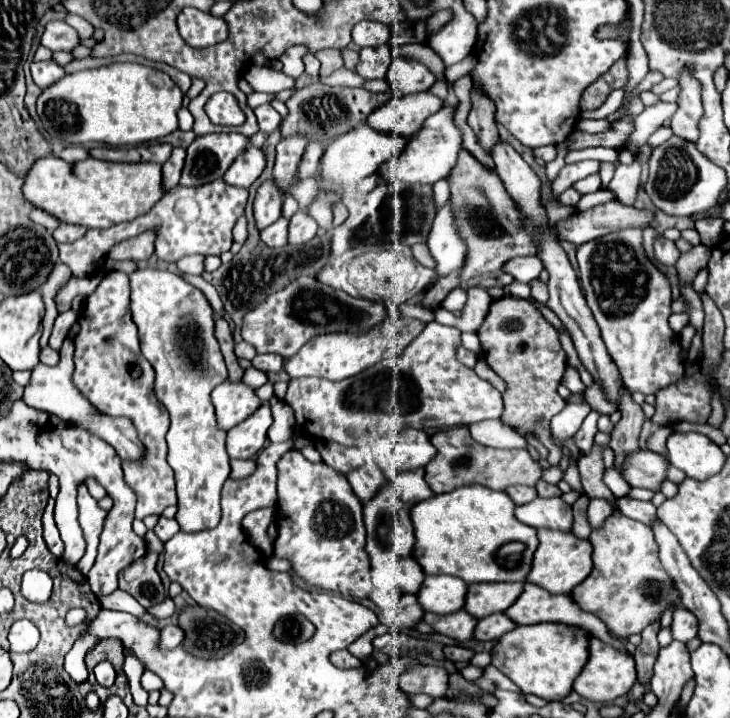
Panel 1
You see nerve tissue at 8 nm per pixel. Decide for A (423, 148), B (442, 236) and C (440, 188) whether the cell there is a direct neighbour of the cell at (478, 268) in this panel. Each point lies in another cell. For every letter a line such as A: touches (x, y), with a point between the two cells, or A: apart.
A: touches (455, 162)
B: touches (458, 233)
C: touches (448, 189)

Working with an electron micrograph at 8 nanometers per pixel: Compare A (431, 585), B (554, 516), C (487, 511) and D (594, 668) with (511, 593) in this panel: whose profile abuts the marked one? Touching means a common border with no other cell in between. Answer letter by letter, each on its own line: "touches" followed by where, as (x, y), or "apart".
A: touches (464, 596)
B: apart
C: touches (496, 581)
D: apart

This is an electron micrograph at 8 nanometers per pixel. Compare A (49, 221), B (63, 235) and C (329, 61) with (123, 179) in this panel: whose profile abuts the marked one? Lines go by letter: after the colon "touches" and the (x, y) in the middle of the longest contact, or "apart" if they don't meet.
A: touches (49, 212)
B: touches (73, 223)
C: apart

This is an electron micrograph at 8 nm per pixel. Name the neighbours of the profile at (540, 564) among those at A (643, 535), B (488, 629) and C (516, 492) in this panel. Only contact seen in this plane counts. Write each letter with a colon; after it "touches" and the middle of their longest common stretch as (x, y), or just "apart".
A: touches (591, 567)
B: apart
C: apart

